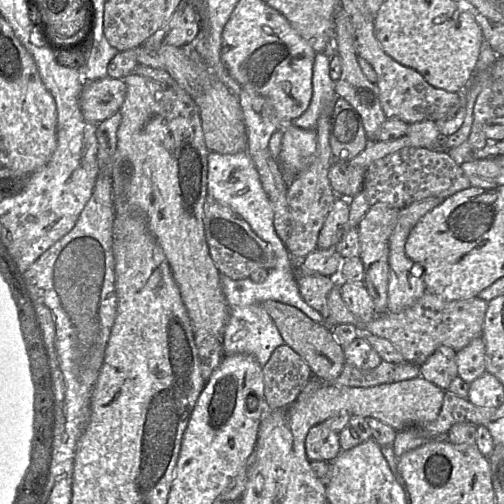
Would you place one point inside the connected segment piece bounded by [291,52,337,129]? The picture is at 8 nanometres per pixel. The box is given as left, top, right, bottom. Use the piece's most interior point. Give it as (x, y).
(323, 98)

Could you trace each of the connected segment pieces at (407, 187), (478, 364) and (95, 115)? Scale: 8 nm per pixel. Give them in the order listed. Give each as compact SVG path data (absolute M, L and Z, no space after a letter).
M408 147L373 161L365 170L362 191L370 206L380 203L402 209L429 197L445 200L469 187L461 166L448 153Z
M483 336L473 339L467 346L456 352L458 376L471 384L486 372L485 342Z
M105 77L84 83L79 106L85 121L100 124L119 112L126 96L127 87L123 79Z

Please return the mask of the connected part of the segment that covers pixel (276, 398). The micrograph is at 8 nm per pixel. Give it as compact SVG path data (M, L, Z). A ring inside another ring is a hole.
M284 344L273 351L262 373L265 399L271 410L292 404L313 375L303 358Z

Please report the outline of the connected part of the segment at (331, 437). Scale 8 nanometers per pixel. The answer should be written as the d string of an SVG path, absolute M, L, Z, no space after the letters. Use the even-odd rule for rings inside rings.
M325 422L314 425L306 435L305 452L310 461L333 461L341 452L339 434Z

